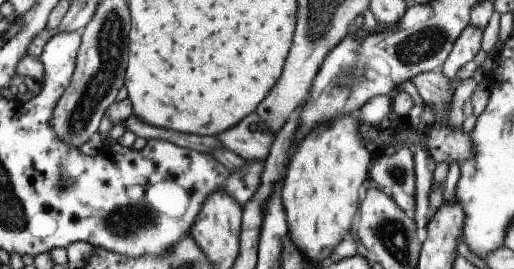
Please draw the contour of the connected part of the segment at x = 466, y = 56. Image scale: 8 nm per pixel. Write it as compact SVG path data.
M467 24L453 42L441 67L442 74L449 82L455 77L457 70L467 61L471 61L479 51L482 31L480 27Z

